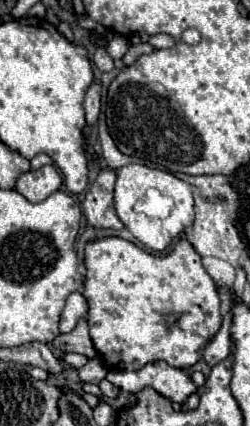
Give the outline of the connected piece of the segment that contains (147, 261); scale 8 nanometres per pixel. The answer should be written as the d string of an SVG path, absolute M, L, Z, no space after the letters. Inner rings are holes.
M102 238L102 240L96 240L96 242L88 242L86 244L86 258L84 258L84 266L86 266L86 282L84 282L84 298L88 300L88 324L90 324L90 336L94 340L94 346L96 350L102 354L104 358L104 364L108 370L138 370L142 366L146 366L148 362L156 362L156 360L164 360L168 362L170 366L174 368L192 368L198 360L202 360L202 354L204 354L204 348L208 346L208 342L216 336L216 332L220 330L220 324L222 324L222 314L220 314L220 294L218 294L218 288L216 288L216 282L206 274L204 266L202 266L202 260L200 260L200 254L194 250L194 246L188 242L188 240L180 240L174 250L166 256L154 256L142 248L138 248L136 244L128 242L128 240L122 240L122 238ZM190 310L196 310L198 314L202 316L188 316Z

